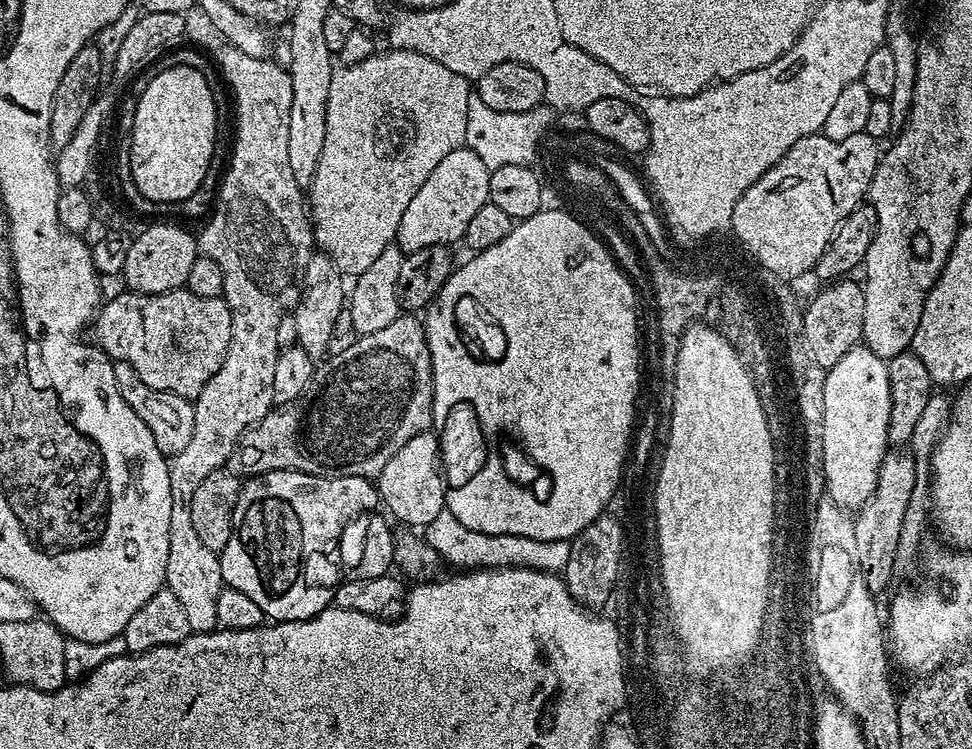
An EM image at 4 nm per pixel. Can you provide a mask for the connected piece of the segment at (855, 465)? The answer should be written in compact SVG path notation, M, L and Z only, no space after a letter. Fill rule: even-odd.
M851 348L842 359L826 371L826 398L822 426L822 462L827 499L834 498L842 482L878 480L882 458L889 451L890 380L888 365L870 349Z

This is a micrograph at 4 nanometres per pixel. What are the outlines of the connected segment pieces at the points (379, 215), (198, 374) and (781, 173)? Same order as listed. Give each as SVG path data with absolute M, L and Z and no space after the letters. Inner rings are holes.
M383 50L377 56L368 56L349 68L337 67L332 74L330 82L330 98L326 106L326 142L322 142L322 158L318 158L318 170L312 179L310 189L310 219L314 244L323 255L330 258L337 270L345 277L355 278L361 276L366 266L374 263L374 258L382 254L382 250L393 247L398 230L398 222L402 222L402 214L406 214L406 206L418 190L422 190L422 182L434 174L434 166L446 158L455 148L461 147L466 138L466 110L470 93L470 81L465 76L454 74L454 70L446 70L442 62L434 62L434 58L426 58L417 52L403 50Z
M187 286L183 288L175 288L169 292L162 294L142 294L141 292L133 292L124 290L121 296L116 296L113 300L105 299L101 303L95 317L96 337L94 343L96 347L101 348L108 356L108 359L115 362L130 362L130 366L134 368L134 374L138 374L138 378L142 378L142 382L146 382L146 386L154 386L154 390L162 390L163 392L173 392L182 398L192 400L202 390L202 386L206 382L210 382L210 378L214 378L214 374L218 374L218 370L222 366L222 362L228 353L228 347L232 341L232 311L228 309L228 304L222 298L198 298L198 294L194 294Z
M867 133L831 140L822 134L807 136L774 167L762 174L756 188L740 200L731 224L731 235L748 256L755 254L778 274L776 280L796 280L815 269L836 228L853 210L865 203L868 188L880 165L882 148Z

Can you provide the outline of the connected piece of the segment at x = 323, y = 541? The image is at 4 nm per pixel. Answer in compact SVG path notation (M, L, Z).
M312 470L253 475L249 479L252 481L249 484L247 481L240 489L230 542L226 542L223 552L219 553L225 585L242 590L272 622L309 620L330 607L342 579L340 539L351 520L371 513L375 509L372 507L381 503L377 485L367 476L319 475L315 476Z

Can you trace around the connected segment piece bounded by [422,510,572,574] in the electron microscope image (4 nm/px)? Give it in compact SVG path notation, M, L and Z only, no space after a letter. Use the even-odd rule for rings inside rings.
M446 510L434 518L434 522L423 525L422 539L429 544L443 561L453 564L456 570L478 568L533 568L539 572L563 573L570 559L571 543L567 540L539 540L522 538L518 534L482 534L482 530L470 530L462 526L454 514Z

